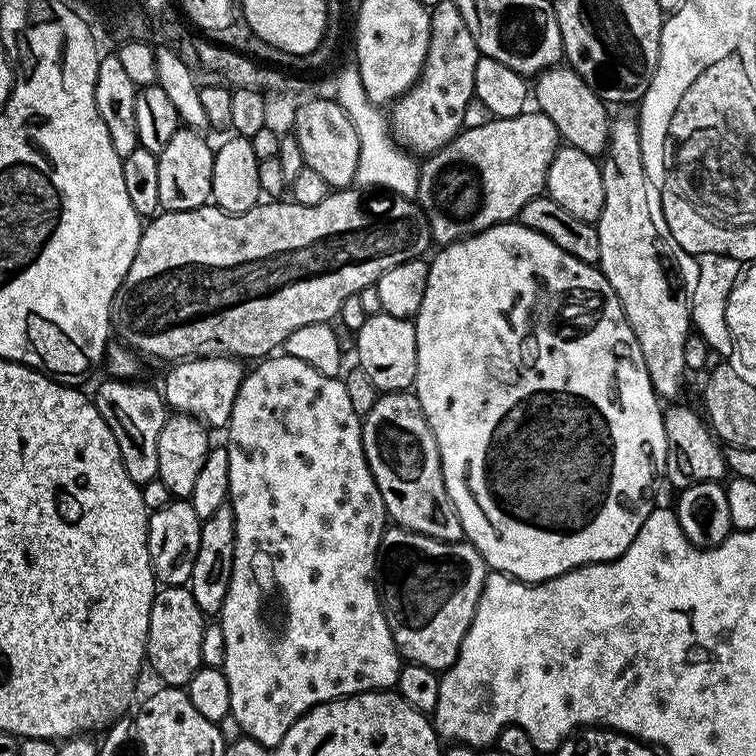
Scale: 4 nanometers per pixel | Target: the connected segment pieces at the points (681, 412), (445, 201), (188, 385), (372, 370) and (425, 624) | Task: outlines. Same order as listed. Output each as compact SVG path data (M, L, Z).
M669 403L663 409L666 430L666 466L664 467L666 480L669 480L676 490L683 490L702 482L715 484L723 481L728 472L725 449L718 443L717 437L701 413L699 411L696 413L694 409L680 403Z
M525 110L521 112L520 115L511 116L505 120L493 118L484 126L477 126L473 129L465 128L460 131L449 144L442 146L419 165L420 177L418 178L415 201L426 214L428 225L432 231L433 241L440 246L453 244L456 240L465 240L468 236L473 236L482 230L494 227L495 224L507 224L515 221L517 217L519 217L522 206L526 206L526 202L530 202L535 196L541 195L541 193L545 191L548 183L548 167L554 158L556 149L561 147L561 144L562 141L558 134L558 130L554 126L554 122L550 122L550 118L546 118L546 114L542 114L539 110Z
M194 356L173 363L164 376L162 395L165 405L173 413L192 416L209 429L227 429L228 419L234 410L234 398L246 375L241 361L234 356Z
M380 311L364 321L362 330L354 333L356 360L364 376L377 389L377 393L406 392L415 385L418 374L418 338L412 320L394 318Z
M385 527L376 551L376 590L380 593L386 626L390 626L396 650L405 661L426 666L437 674L452 665L458 658L466 630L470 630L470 622L489 571L480 551L464 540L446 542L412 532L409 528Z

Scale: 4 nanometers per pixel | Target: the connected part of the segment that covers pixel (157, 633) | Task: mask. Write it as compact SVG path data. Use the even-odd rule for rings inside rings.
M170 584L160 586L156 589L156 597L150 606L150 626L148 627L148 646L146 649L146 664L150 669L156 671L156 676L160 679L161 685L170 688L184 688L194 678L196 671L204 663L202 658L202 634L206 617L198 602L194 602L194 594L187 586Z

